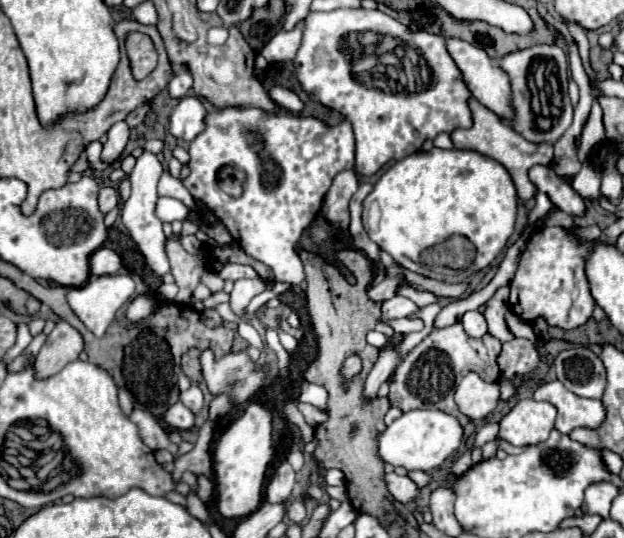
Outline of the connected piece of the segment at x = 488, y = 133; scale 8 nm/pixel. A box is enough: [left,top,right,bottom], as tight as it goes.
[452,98,554,202]

